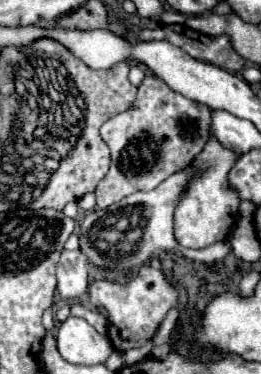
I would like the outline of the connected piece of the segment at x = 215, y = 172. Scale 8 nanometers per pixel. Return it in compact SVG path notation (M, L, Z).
M213 138L207 142L205 150L191 162L199 172L195 174L195 180L189 184L187 194L175 210L175 240L181 246L207 248L229 236L229 230L233 228L239 212L239 198L233 190L229 190L227 184L227 172L235 162L237 156Z

